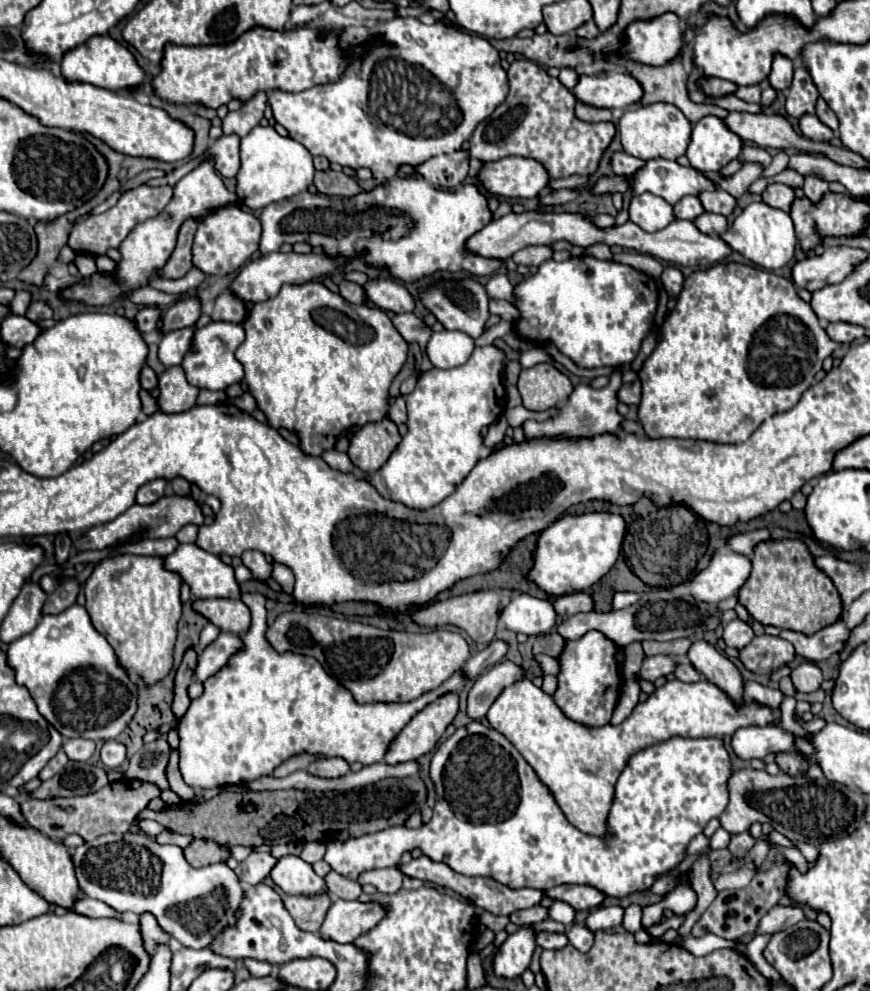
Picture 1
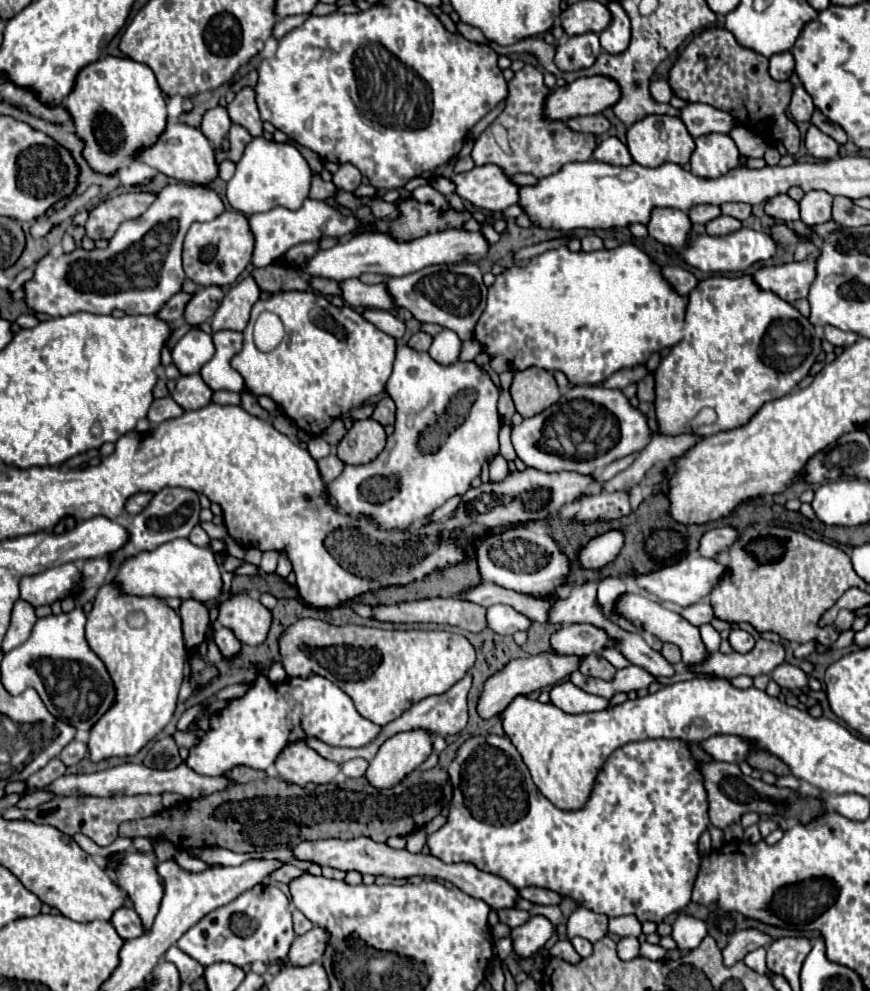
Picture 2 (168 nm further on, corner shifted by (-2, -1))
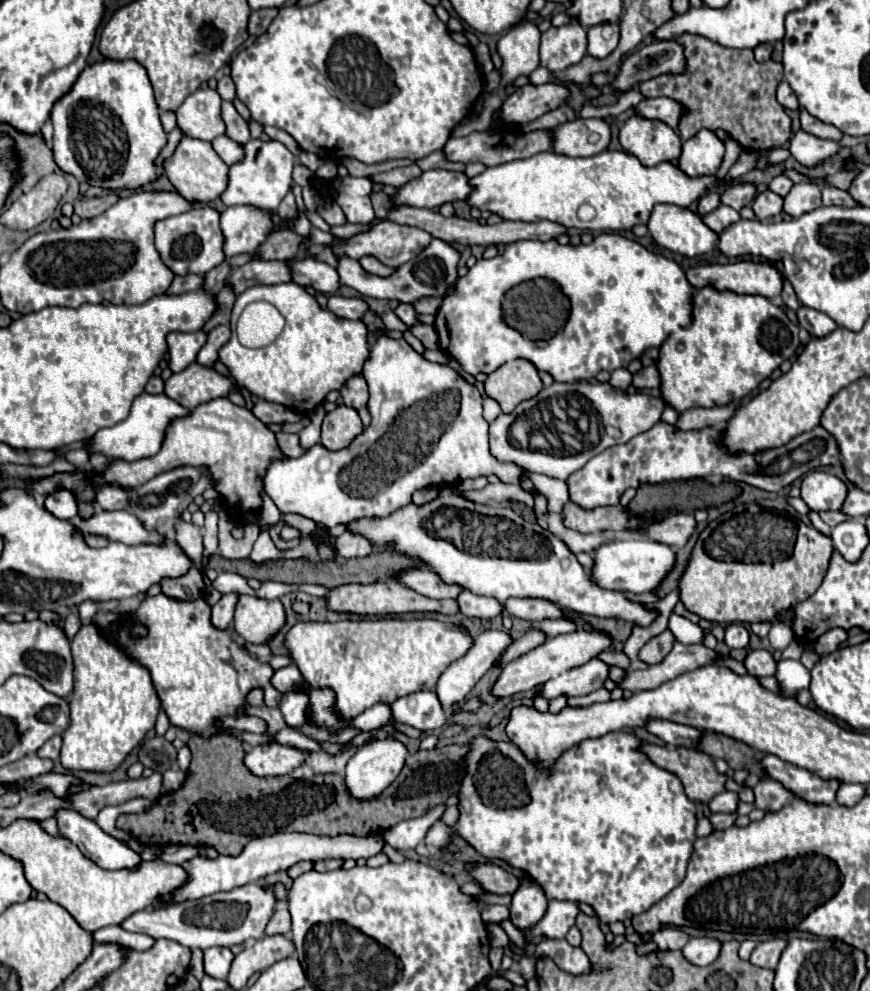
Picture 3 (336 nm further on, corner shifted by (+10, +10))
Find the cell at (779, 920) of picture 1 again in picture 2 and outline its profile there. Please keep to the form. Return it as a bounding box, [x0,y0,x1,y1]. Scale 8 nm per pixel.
[723,929,771,965]

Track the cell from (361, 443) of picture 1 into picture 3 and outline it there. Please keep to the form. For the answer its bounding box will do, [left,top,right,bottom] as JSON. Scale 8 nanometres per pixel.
[321,404,363,450]

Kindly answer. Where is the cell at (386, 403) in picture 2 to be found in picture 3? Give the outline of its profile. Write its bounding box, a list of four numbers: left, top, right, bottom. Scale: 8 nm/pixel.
[339,374,369,410]

